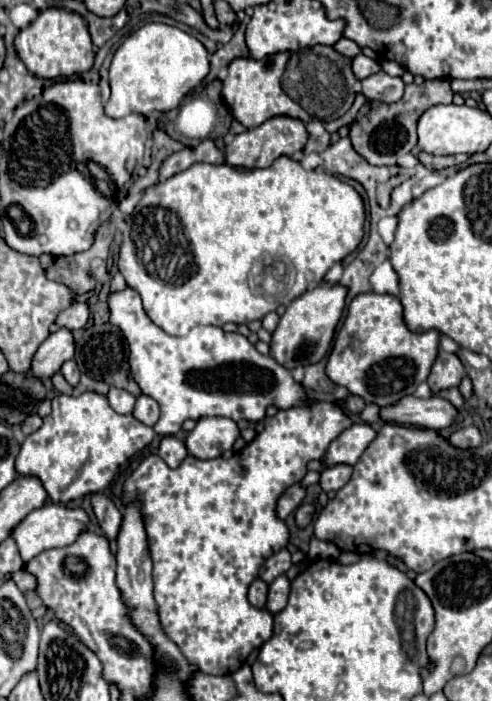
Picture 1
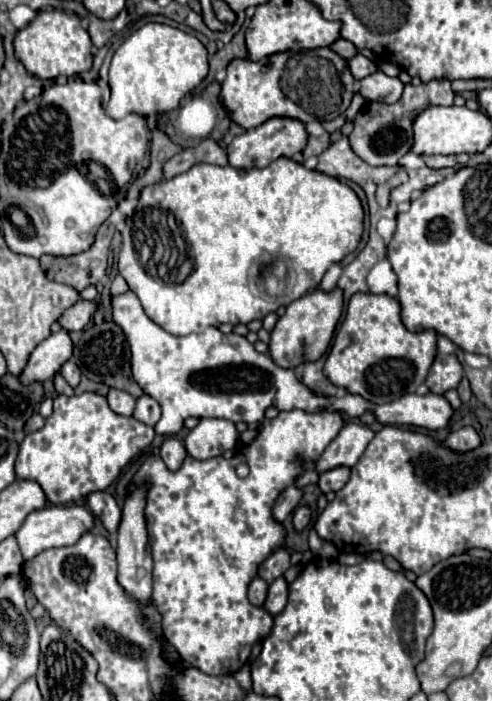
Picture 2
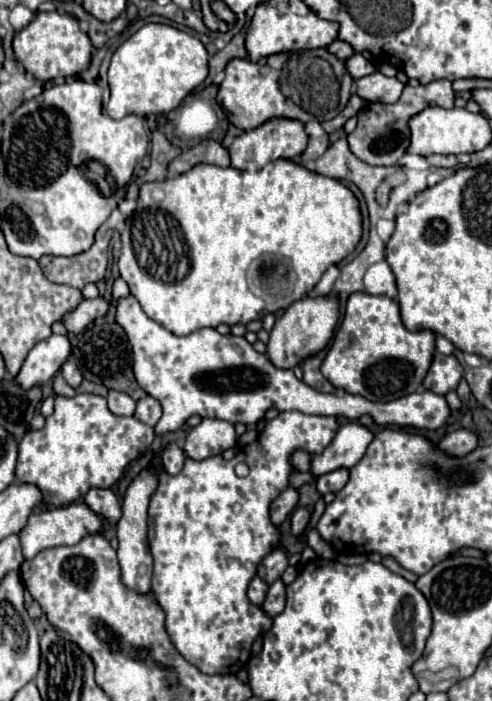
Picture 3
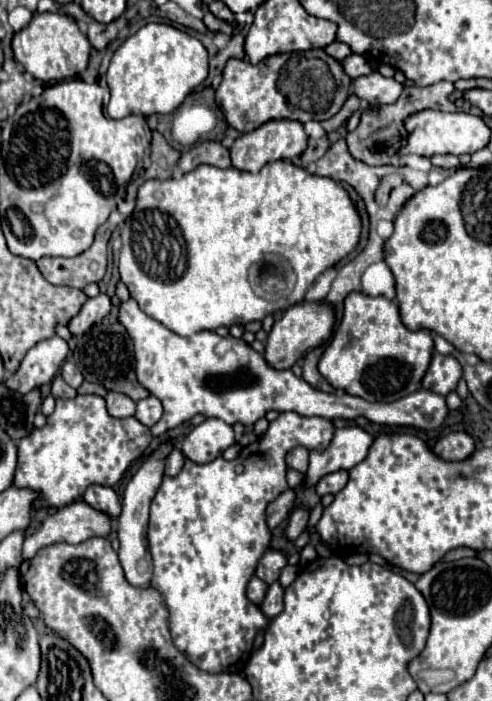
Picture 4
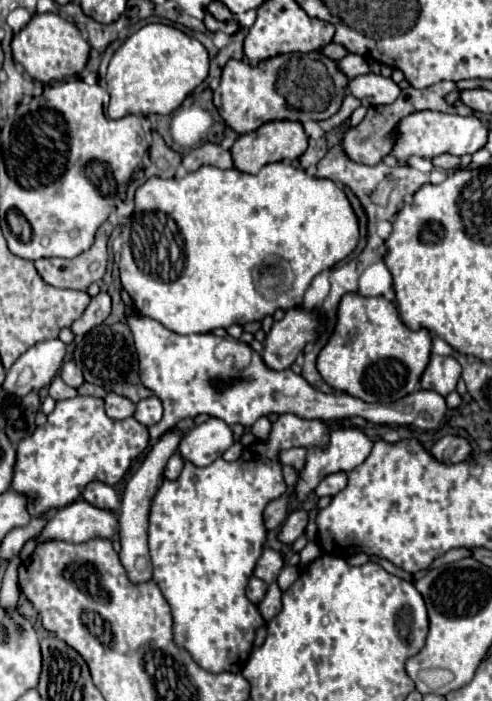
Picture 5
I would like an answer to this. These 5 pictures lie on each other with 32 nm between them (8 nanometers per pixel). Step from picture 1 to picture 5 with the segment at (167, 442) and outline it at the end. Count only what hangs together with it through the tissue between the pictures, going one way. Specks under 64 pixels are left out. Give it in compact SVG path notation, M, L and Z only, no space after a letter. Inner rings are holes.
M176 452L176 454L172 454L170 456L170 460L168 460L168 464L166 464L166 470L164 470L164 476L168 478L168 480L176 480L176 476L180 474L180 470L182 470L182 466L184 466L184 460L180 458L180 454Z

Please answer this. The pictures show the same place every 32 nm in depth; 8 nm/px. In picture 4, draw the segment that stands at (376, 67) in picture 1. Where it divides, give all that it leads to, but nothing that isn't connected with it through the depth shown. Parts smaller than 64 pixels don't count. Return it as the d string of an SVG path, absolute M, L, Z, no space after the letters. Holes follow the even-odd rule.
M350 54L342 64L344 64L344 70L348 72L348 76L352 76L352 80L356 80L360 76L366 76L366 74L370 74L374 70L370 66L370 62L360 54Z

